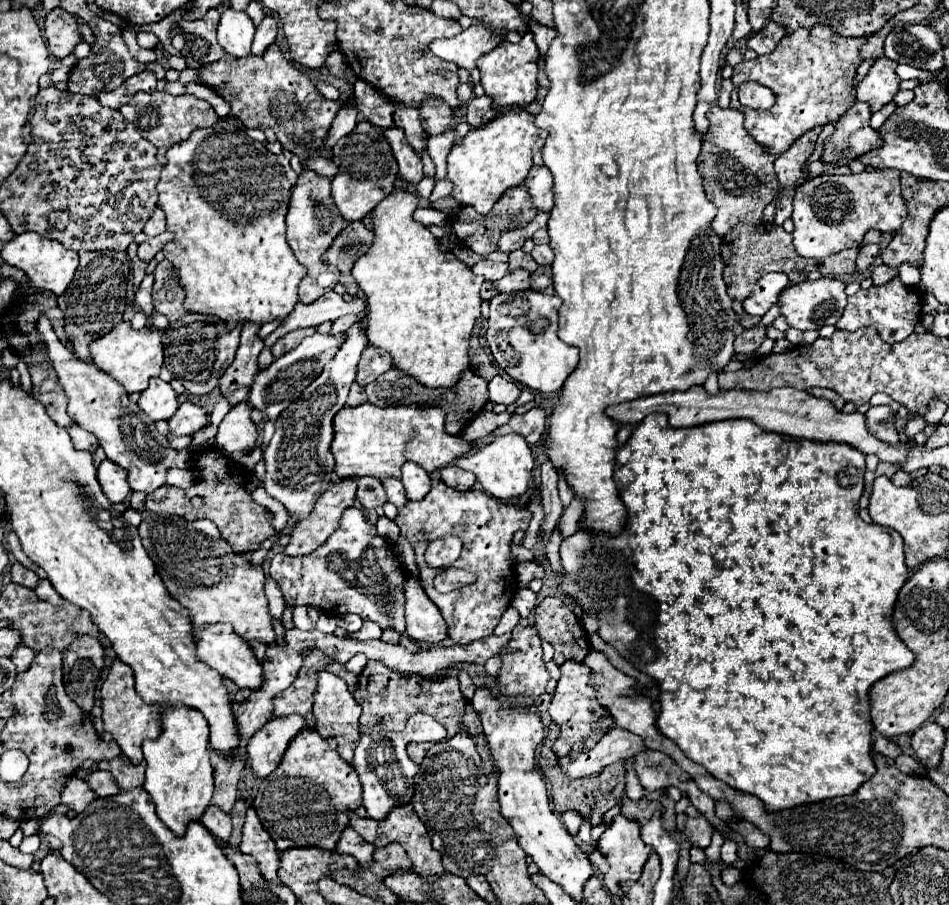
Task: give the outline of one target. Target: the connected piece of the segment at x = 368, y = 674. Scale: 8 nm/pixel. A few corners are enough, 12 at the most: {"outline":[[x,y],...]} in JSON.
{"outline":[[377,661],[359,675],[361,733],[403,731],[413,713],[447,737],[461,721],[491,771],[479,717],[457,677],[403,677]]}

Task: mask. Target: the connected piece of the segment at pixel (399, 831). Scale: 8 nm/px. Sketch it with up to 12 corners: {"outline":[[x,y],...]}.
{"outline":[[397,805],[383,821],[349,813],[367,841],[405,847],[413,871],[437,881],[445,869],[413,807]]}

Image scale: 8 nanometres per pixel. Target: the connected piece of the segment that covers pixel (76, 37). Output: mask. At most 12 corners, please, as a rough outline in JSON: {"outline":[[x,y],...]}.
{"outline":[[55,7],[45,17],[49,53],[71,55],[83,41],[77,19]]}

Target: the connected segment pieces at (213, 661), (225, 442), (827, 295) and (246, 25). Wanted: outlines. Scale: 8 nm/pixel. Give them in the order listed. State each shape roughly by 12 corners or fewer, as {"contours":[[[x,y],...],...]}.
{"contours":[[[231,625],[193,627],[197,657],[239,689],[263,667]],[[249,403],[233,405],[219,423],[215,447],[251,451],[257,425]],[[833,277],[791,285],[779,297],[789,327],[835,325],[847,305]],[[223,9],[217,39],[229,55],[251,53],[255,25],[245,11]]]}

